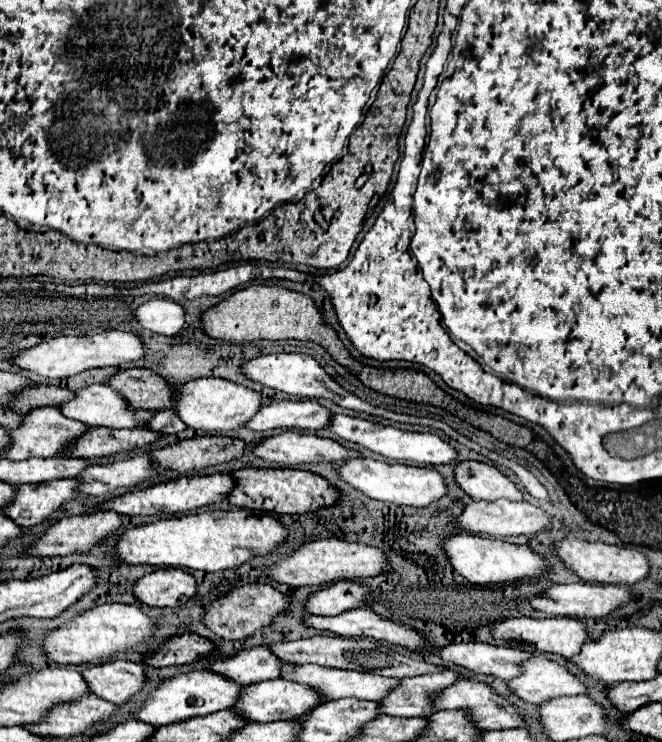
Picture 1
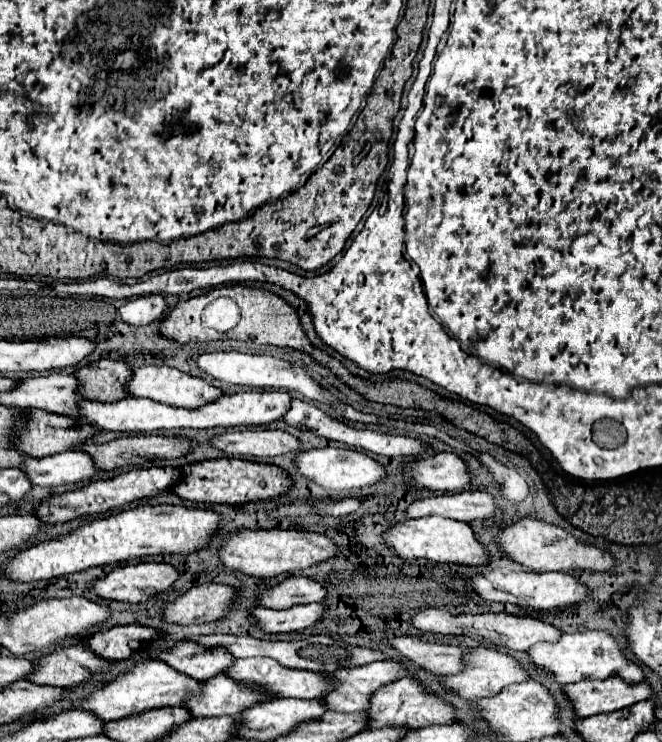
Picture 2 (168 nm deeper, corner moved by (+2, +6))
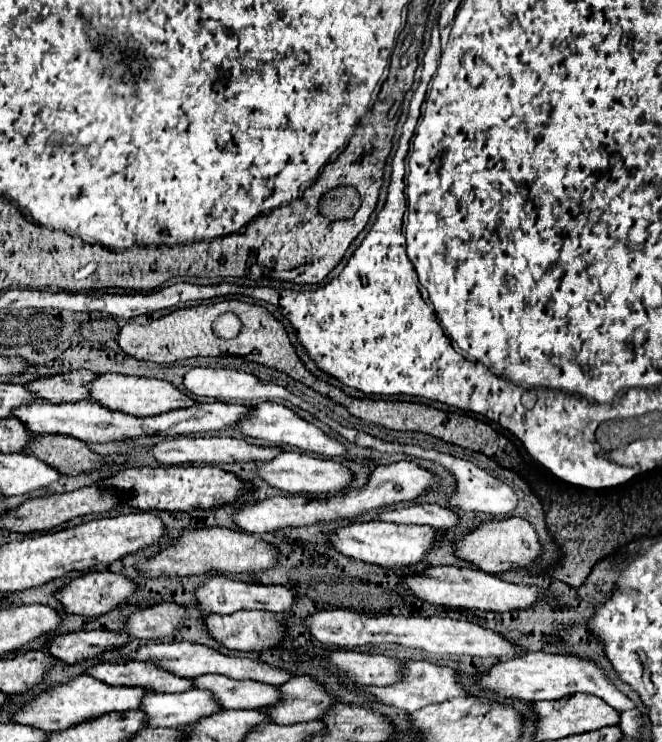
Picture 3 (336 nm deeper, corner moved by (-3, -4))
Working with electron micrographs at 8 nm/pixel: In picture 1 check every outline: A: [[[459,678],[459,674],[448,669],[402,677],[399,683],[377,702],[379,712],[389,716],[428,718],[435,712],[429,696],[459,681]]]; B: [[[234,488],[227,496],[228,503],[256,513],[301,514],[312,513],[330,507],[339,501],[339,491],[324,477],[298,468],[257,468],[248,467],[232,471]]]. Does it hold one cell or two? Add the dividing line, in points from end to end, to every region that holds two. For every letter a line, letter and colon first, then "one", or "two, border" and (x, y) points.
A: one
B: one

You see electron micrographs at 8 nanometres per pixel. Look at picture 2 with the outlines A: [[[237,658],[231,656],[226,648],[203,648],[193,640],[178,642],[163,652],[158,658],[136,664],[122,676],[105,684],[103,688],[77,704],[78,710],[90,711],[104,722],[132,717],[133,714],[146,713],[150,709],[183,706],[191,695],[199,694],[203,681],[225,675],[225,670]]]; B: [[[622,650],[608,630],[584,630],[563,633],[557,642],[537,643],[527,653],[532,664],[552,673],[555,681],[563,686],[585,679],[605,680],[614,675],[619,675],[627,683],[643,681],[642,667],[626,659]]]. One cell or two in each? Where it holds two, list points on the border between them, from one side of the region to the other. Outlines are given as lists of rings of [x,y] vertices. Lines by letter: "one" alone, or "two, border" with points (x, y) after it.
A: two, border (156, 658), (163, 660), (176, 671), (184, 672), (202, 682)
B: one

